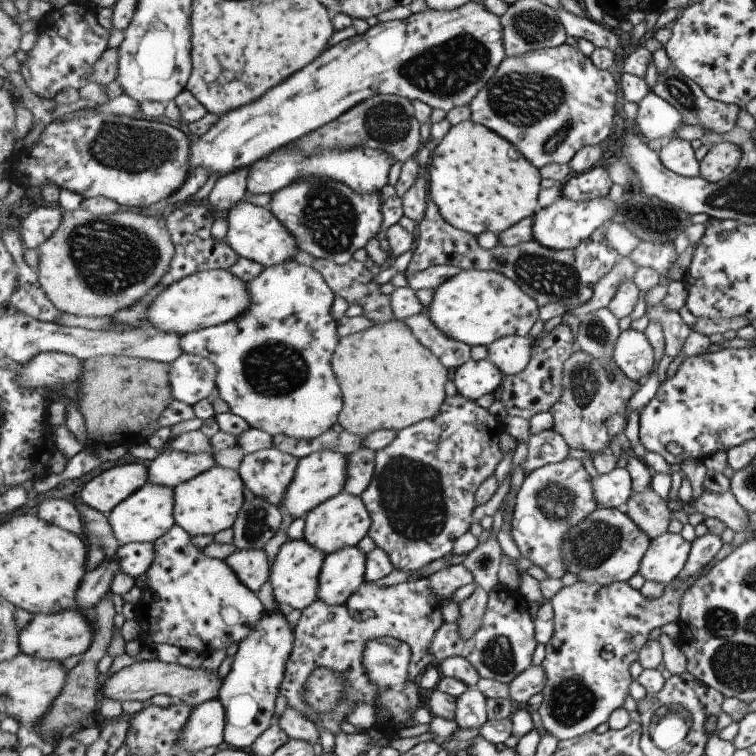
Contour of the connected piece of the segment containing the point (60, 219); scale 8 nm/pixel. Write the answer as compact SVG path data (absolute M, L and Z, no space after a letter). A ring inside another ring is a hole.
M43 206L19 221L19 232L28 249L39 249L48 242L64 222L64 211L53 206Z

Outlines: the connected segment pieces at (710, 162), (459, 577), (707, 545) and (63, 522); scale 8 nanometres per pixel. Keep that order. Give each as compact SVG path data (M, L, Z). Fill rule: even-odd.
M731 142L713 145L705 159L700 162L700 177L711 183L720 182L735 170L740 158L740 147Z
M461 563L436 572L429 576L429 580L431 580L431 588L433 588L437 600L441 602L449 599L449 596L453 596L453 592L459 590L461 586L475 584L471 570Z
M708 532L703 537L696 538L692 542L687 565L679 574L679 580L689 580L695 574L699 574L701 570L705 570L709 566L709 562L719 554L721 548L723 548L723 540L718 535Z
M39 498L35 503L38 516L49 524L55 524L71 533L83 534L84 520L69 498Z

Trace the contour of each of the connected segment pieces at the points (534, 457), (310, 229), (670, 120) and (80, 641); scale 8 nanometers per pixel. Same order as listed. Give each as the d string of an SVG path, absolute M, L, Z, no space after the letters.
M554 429L531 434L528 454L523 462L523 471L527 475L552 463L561 463L569 456L569 444Z
M313 176L309 180L297 180L289 188L273 195L270 210L295 236L299 250L316 259L333 260L345 265L353 260L353 254L367 246L371 238L379 238L383 226L383 210L380 194L359 194L351 186L333 180Z
M654 92L645 96L638 106L637 126L648 141L661 140L665 144L673 142L678 138L675 137L677 128L687 125L683 122L681 112Z
M77 609L58 614L36 613L29 626L19 632L22 653L49 661L62 661L71 656L83 655L91 648L93 638L95 638L95 628L92 628L92 622L87 622L87 618Z

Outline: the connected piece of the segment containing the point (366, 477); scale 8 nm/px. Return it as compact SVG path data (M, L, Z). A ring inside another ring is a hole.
M361 448L349 454L347 482L344 491L362 496L375 477L375 454L371 448Z

